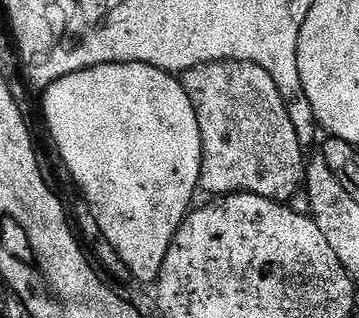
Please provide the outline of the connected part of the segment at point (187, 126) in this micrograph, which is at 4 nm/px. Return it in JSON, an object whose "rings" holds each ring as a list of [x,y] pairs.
{"rings":[[[105,63],[99,67],[89,67],[71,75],[60,77],[55,83],[45,88],[42,99],[42,111],[46,114],[46,123],[50,126],[50,135],[58,146],[58,155],[62,158],[64,166],[70,170],[76,186],[82,190],[81,198],[90,207],[91,213],[96,217],[96,225],[100,225],[100,233],[116,249],[120,261],[128,265],[130,279],[139,279],[142,283],[157,284],[158,274],[164,265],[164,257],[174,240],[178,226],[191,210],[190,202],[194,199],[194,190],[199,190],[202,182],[202,138],[200,125],[196,121],[196,109],[192,109],[192,101],[188,93],[182,88],[181,82],[171,72],[161,71],[147,63]]]}

